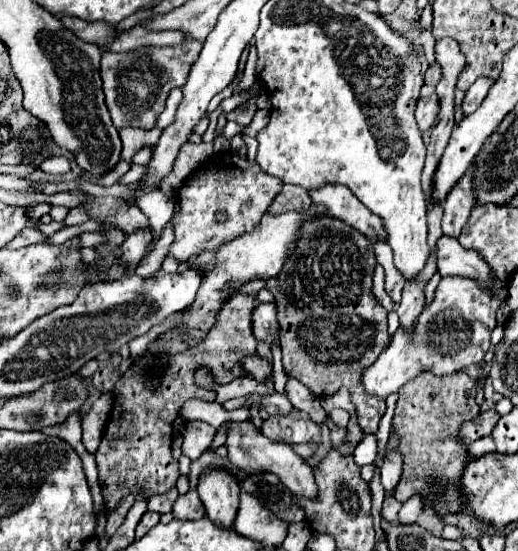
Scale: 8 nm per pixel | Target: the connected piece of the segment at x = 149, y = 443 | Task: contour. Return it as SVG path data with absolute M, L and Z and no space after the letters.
M236 294L230 298L220 314L214 330L208 332L208 336L194 348L184 348L182 338L176 332L168 332L170 350L174 350L170 362L164 366L162 384L156 390L150 390L144 386L144 372L134 366L134 370L128 370L114 386L114 404L108 418L108 426L102 436L102 444L96 452L96 464L98 464L98 480L102 486L104 506L106 514L114 512L120 502L128 494L144 494L146 498L154 494L166 494L170 488L176 486L176 480L180 476L178 462L172 458L170 446L172 446L172 424L178 418L182 406L190 398L214 402L216 392L200 388L194 382L194 372L198 368L208 368L214 376L216 384L228 384L236 378L250 376L242 368L242 358L246 354L256 354L258 340L252 334L252 322L250 314L254 312L254 306L258 306L256 294Z

